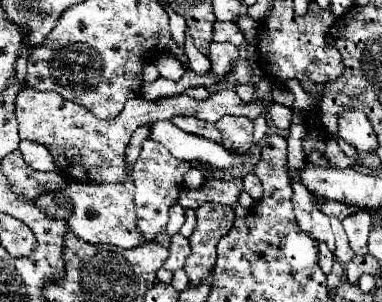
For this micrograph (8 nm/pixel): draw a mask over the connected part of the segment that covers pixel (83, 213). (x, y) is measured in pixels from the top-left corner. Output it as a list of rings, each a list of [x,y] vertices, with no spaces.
[[[127,174],[127,182],[123,184],[119,182],[119,186],[91,186],[89,182],[87,184],[71,182],[67,188],[57,190],[55,194],[65,194],[71,198],[75,210],[69,216],[69,226],[79,240],[89,244],[113,244],[119,248],[135,248],[139,244],[149,242],[137,230],[135,204],[133,204],[135,186],[129,174]]]

